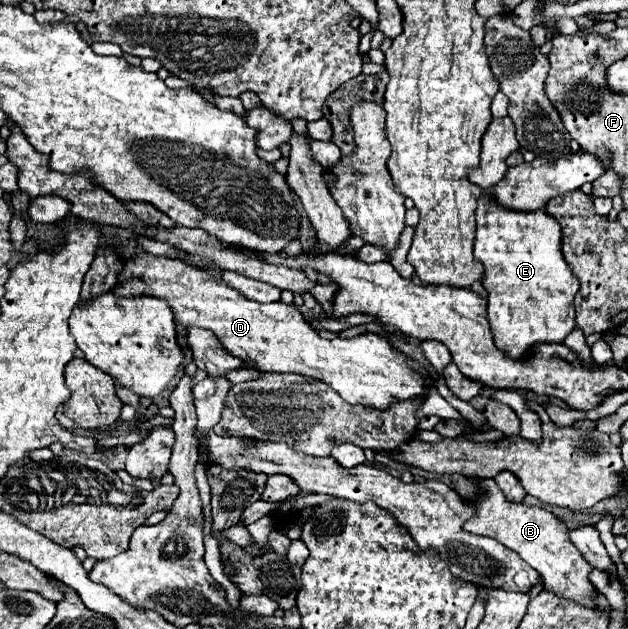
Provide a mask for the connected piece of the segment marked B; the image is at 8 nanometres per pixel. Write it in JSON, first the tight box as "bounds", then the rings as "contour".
{"bounds":[465,480,599,610],"contour":[[[483,480],[481,490],[483,490],[483,496],[479,500],[473,500],[477,504],[477,512],[471,520],[465,522],[465,530],[473,534],[489,536],[501,542],[503,546],[515,550],[531,568],[535,568],[541,574],[543,588],[547,592],[555,594],[561,600],[571,600],[579,606],[597,610],[599,592],[589,580],[589,574],[593,568],[571,544],[565,522],[561,522],[555,514],[543,508],[529,508],[525,504],[515,504],[505,500],[503,492],[497,488],[493,480]]]}

